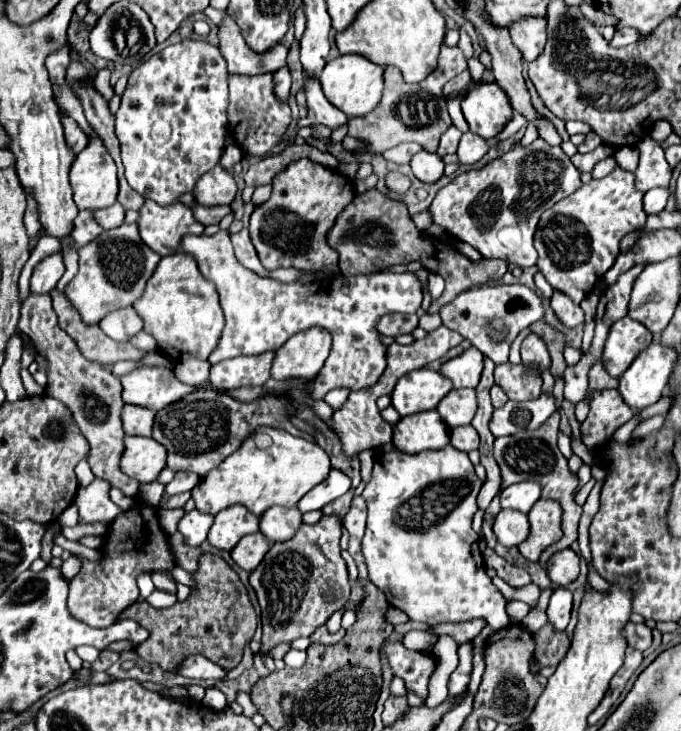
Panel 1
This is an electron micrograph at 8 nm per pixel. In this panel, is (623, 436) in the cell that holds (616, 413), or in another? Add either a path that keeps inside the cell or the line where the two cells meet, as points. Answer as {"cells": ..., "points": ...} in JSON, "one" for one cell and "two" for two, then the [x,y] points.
{"cells":"two","points":[[611,441],[614,432],[634,417]]}

